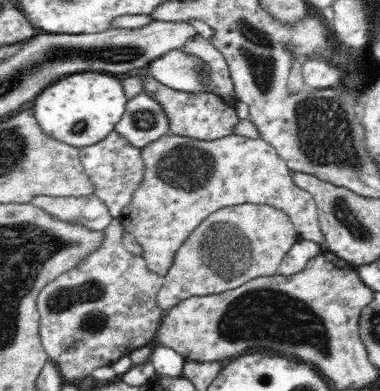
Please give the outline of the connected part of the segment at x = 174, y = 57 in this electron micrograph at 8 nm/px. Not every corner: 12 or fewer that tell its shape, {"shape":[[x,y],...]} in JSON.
{"shape":[[185,48],[169,50],[147,70],[171,90],[219,96],[235,96],[211,86],[209,64]]}

